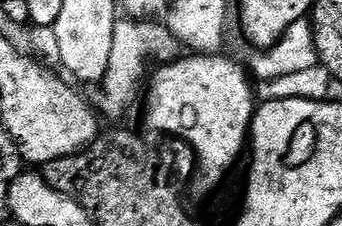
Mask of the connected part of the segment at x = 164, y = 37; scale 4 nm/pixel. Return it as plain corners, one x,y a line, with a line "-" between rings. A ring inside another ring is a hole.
124,17
117,20
114,29
114,43
111,46
110,65
107,77
101,86
99,112
110,119
120,119
136,97
140,81
144,75
148,59
159,59
159,64
167,65
192,53
186,44
169,31
167,24
155,20
135,20

